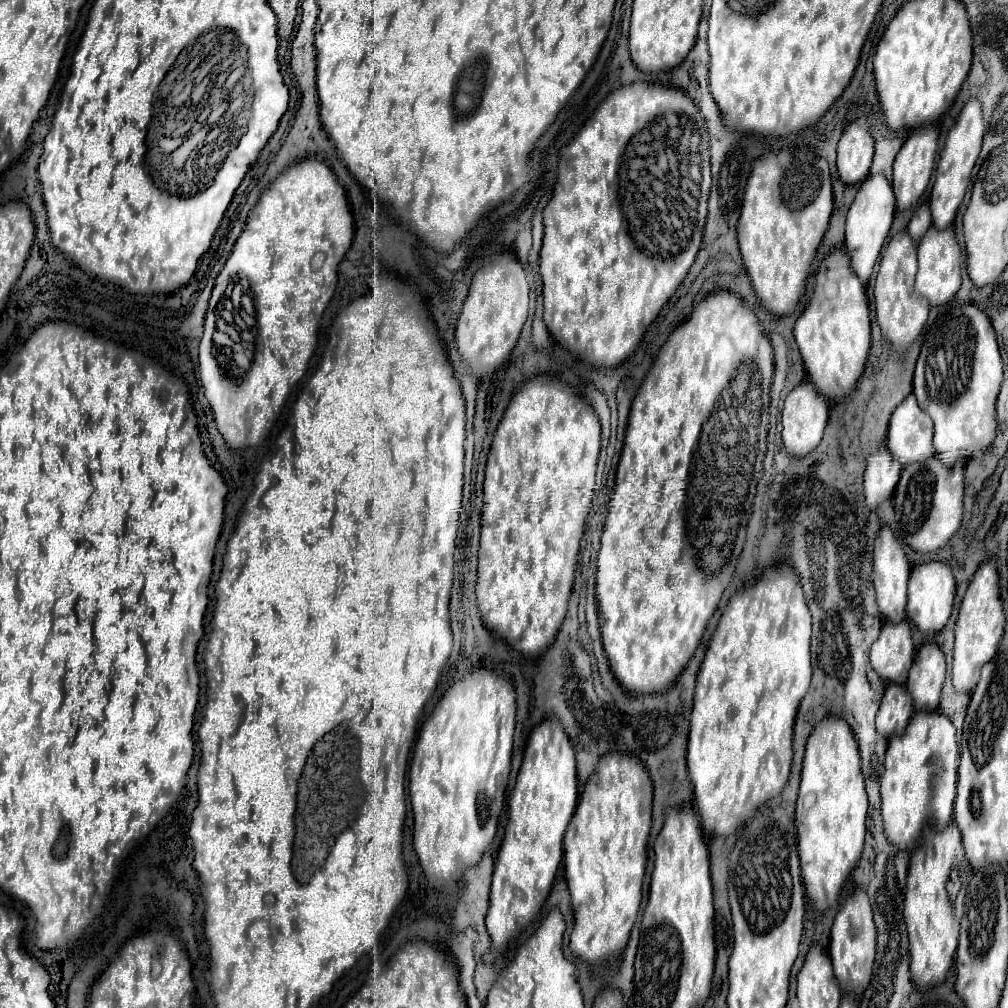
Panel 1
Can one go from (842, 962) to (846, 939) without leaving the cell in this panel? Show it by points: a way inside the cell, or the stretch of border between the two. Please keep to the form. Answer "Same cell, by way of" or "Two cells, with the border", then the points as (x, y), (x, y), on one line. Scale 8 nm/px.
Same cell, by way of (846, 959)

